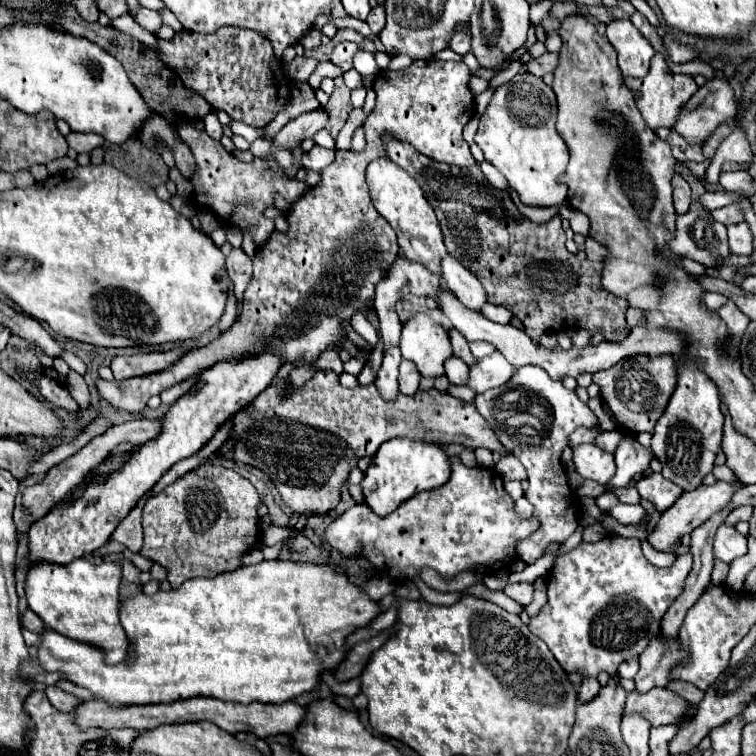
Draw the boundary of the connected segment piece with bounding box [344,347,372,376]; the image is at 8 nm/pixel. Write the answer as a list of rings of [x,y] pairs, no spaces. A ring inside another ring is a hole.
[[[368,347],[366,351],[360,349],[356,357],[351,358],[347,363],[344,364],[344,371],[357,376],[365,366],[366,354],[371,353],[371,351],[371,347]]]

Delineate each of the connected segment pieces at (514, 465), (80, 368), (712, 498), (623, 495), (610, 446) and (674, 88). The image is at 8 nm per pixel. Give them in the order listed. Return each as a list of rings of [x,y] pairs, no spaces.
[[[503,455],[497,465],[495,465],[495,471],[505,479],[505,481],[523,481],[527,477],[525,473],[525,467],[521,465],[521,461],[515,457],[515,455]]]
[[[65,351],[61,358],[68,364],[69,368],[78,374],[84,376],[87,367],[85,363],[75,354]]]
[[[715,481],[713,485],[699,485],[695,491],[691,493],[683,493],[659,519],[659,523],[655,525],[655,529],[649,533],[647,541],[659,549],[659,551],[669,551],[673,553],[679,547],[681,535],[691,533],[693,529],[697,529],[699,525],[703,525],[713,513],[723,511],[725,507],[729,507],[731,503],[731,495],[735,495],[735,491],[739,491],[739,485],[743,485],[741,481],[737,483],[727,483],[727,481]]]
[[[635,487],[612,488],[619,501],[625,504],[639,504],[641,497]]]
[[[615,429],[615,431],[605,431],[605,433],[601,433],[601,435],[595,439],[595,445],[601,447],[603,451],[613,453],[623,439],[625,439],[625,435],[623,435],[619,429]]]
[[[659,53],[651,59],[651,69],[645,77],[639,77],[639,79],[637,77],[625,77],[625,85],[635,95],[635,103],[639,107],[645,123],[651,129],[659,129],[659,127],[671,129],[675,125],[675,119],[679,117],[679,111],[685,107],[687,99],[691,99],[691,95],[695,95],[695,91],[699,89],[691,75],[671,73],[667,61]]]

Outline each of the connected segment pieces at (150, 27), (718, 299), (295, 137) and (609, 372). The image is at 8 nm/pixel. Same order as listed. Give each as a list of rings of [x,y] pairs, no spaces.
[[[139,9],[139,13],[135,15],[135,21],[143,27],[143,29],[147,29],[147,31],[151,31],[151,33],[157,33],[161,27],[163,27],[163,21],[161,21],[161,15],[157,13],[157,11],[151,11],[151,9]]]
[[[705,291],[705,293],[701,295],[701,301],[707,305],[709,311],[717,311],[717,309],[727,301],[727,297],[723,297],[721,293],[707,293],[707,291]]]
[[[315,109],[309,113],[303,113],[295,119],[291,119],[275,137],[273,137],[273,147],[275,149],[285,149],[291,151],[301,145],[303,139],[313,137],[317,131],[321,131],[327,123],[327,113],[323,109]]]
[[[633,355],[609,369],[593,373],[593,383],[601,387],[603,403],[613,411],[617,425],[627,433],[653,433],[657,419],[663,415],[677,381],[677,363],[671,355]]]

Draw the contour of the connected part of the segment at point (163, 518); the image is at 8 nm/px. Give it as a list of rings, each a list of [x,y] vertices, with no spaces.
[[[199,465],[147,501],[143,509],[145,541],[139,553],[167,569],[167,579],[173,589],[191,577],[215,577],[219,573],[237,569],[241,567],[241,555],[261,541],[261,531],[257,525],[259,503],[261,499],[255,487],[233,469],[225,469],[223,465]]]

